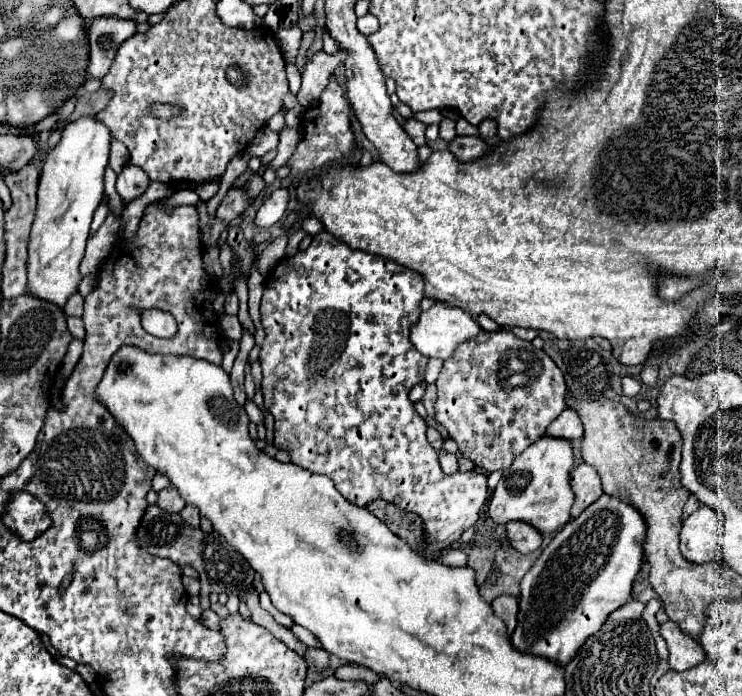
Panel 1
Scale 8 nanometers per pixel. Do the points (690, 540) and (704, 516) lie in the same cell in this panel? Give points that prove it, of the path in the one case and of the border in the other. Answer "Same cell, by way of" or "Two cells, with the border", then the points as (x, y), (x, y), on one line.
Same cell, by way of (699, 529)

